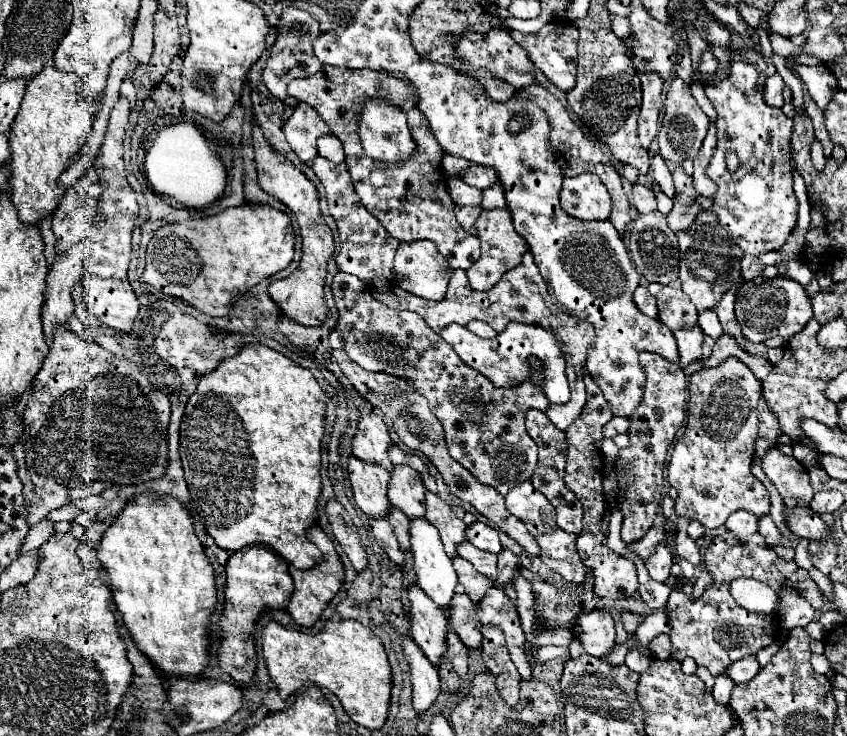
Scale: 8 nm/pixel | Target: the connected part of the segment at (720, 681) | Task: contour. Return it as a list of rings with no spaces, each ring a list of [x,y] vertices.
[[[716,677],[716,683],[712,687],[712,695],[720,705],[728,705],[730,699],[730,691],[732,691],[734,683],[730,681],[730,677]]]

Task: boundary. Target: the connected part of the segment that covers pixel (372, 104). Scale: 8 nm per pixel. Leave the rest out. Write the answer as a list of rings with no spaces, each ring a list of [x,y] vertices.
[[[368,99],[364,103],[358,133],[360,133],[362,147],[364,147],[366,155],[370,155],[376,161],[402,163],[402,161],[410,159],[414,149],[416,149],[416,143],[412,141],[412,135],[410,135],[404,111],[400,107],[396,107],[396,105],[392,105],[392,103],[382,101],[382,99]]]

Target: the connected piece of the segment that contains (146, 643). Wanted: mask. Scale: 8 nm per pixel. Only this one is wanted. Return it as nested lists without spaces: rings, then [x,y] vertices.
[[[146,493],[128,501],[116,523],[106,529],[98,547],[98,557],[112,581],[114,605],[136,647],[168,677],[198,677],[208,667],[208,623],[218,597],[214,569],[194,533],[188,509],[168,495],[160,499]]]

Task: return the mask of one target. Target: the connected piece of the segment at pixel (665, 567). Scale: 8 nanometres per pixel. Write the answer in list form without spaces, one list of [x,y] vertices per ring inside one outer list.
[[[658,545],[656,551],[650,555],[650,559],[646,559],[646,567],[648,567],[648,573],[654,581],[664,583],[670,575],[670,567],[672,567],[670,549],[664,545]]]

